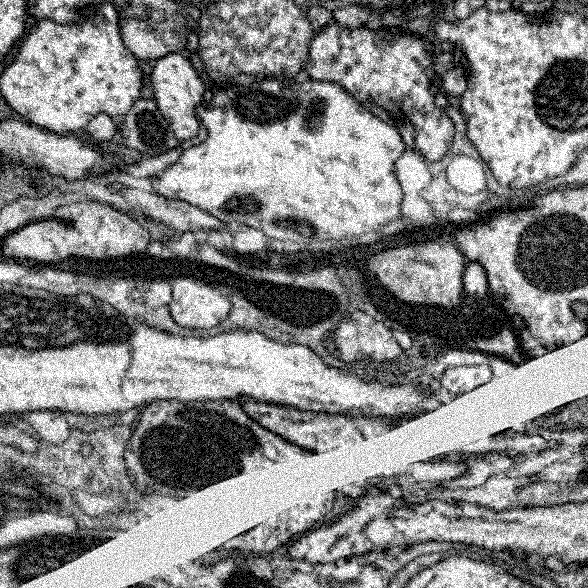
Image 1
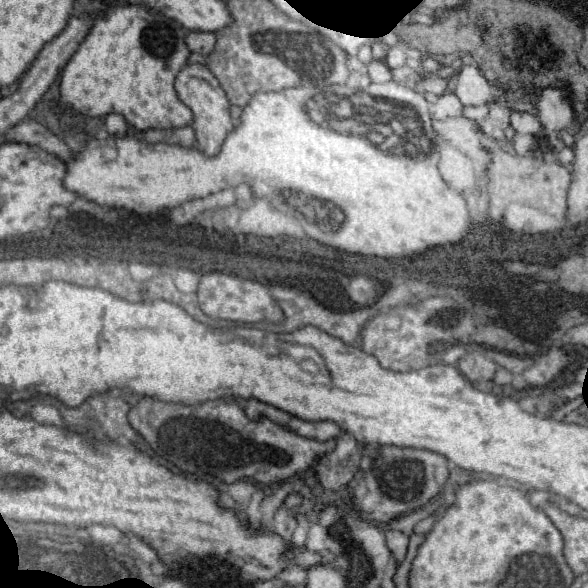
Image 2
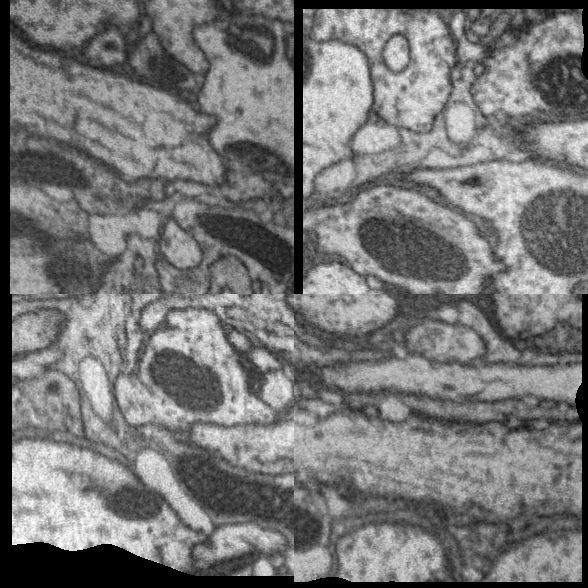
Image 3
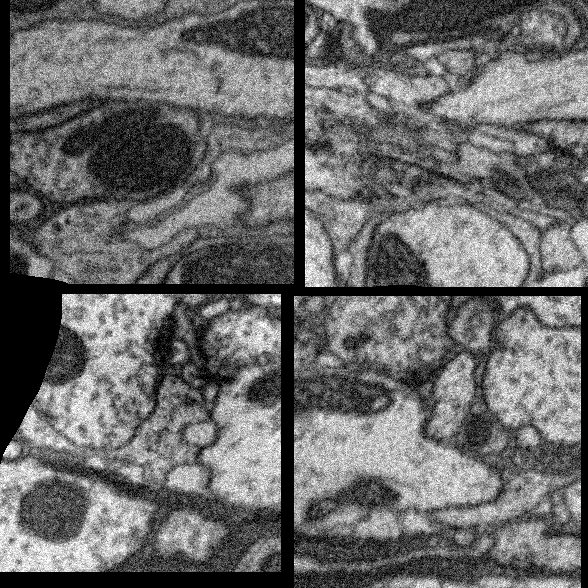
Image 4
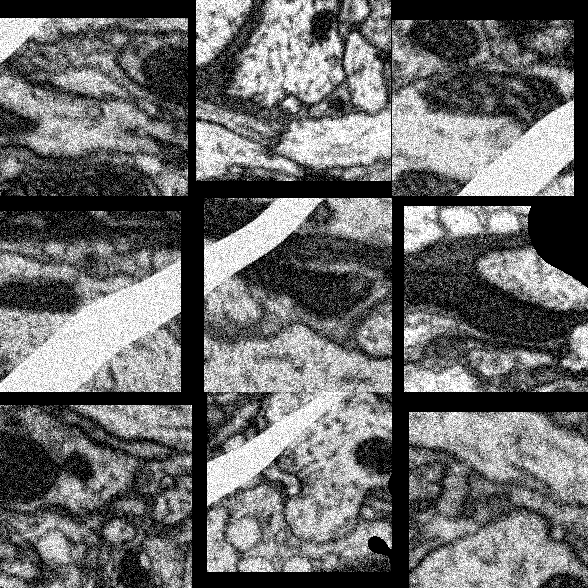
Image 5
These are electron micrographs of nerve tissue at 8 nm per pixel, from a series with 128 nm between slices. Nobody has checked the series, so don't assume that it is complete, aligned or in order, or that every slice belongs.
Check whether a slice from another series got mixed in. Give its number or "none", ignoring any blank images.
none

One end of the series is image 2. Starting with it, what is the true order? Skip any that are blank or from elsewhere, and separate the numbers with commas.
2, 5, 4, 1, 3

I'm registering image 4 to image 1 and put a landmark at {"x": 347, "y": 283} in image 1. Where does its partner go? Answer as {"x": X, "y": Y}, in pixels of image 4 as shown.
{"x": 268, "y": 549}

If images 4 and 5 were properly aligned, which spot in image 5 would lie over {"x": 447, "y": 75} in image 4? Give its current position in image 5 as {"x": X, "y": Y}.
{"x": 502, "y": 383}

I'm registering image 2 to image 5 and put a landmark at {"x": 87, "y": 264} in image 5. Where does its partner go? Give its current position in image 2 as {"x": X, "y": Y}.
{"x": 121, "y": 289}

